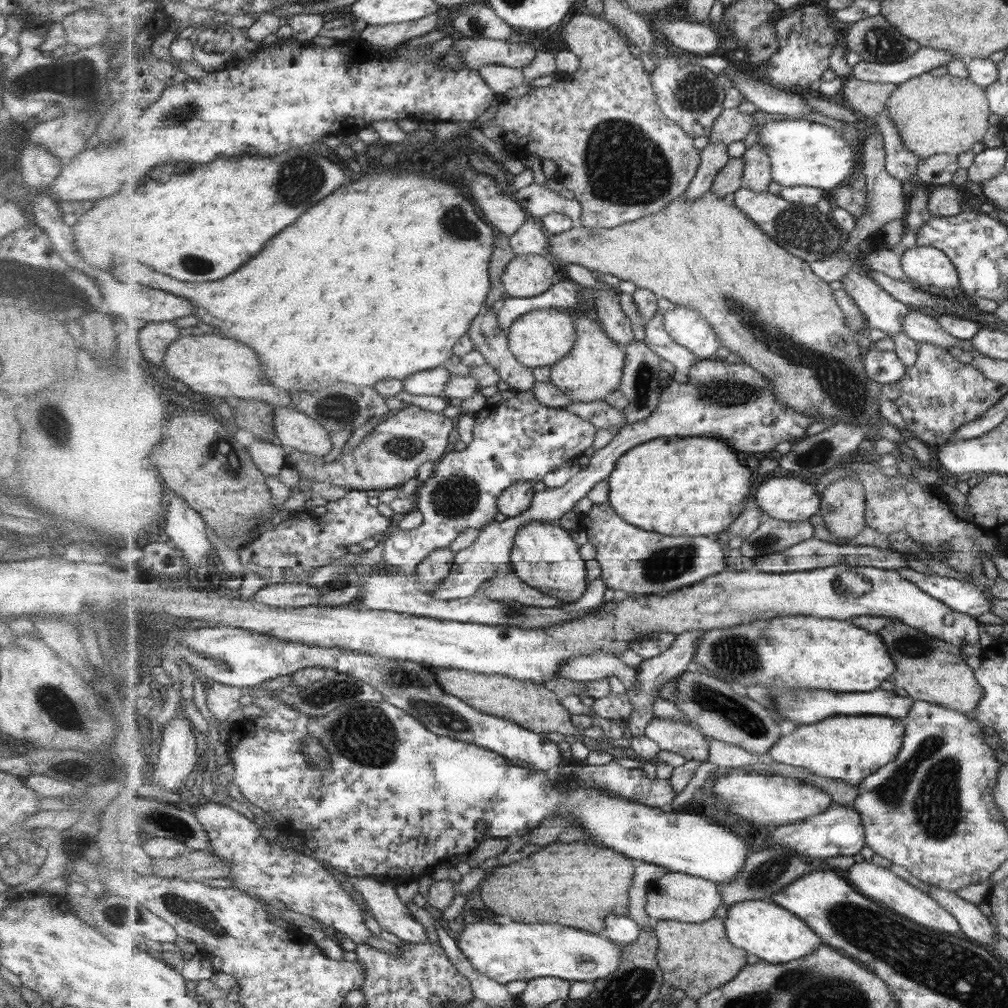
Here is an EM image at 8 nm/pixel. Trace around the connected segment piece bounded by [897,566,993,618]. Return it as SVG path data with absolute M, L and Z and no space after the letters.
M909 566L897 568L897 571L903 577L907 577L907 580L919 585L919 588L925 590L929 595L950 605L957 612L979 618L981 614L987 614L993 610L993 601L987 597L983 587L975 585L975 583L962 582L931 572L923 574Z

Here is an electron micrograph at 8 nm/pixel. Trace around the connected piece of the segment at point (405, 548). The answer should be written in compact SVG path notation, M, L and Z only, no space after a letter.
M533 390L517 393L516 396L502 404L489 404L477 414L474 427L474 439L461 452L451 452L434 463L431 477L425 480L423 487L417 493L417 510L424 514L424 524L416 530L403 531L394 528L384 539L383 559L394 565L406 575L416 576L418 565L431 552L439 548L451 546L461 532L469 528L483 530L495 521L499 514L499 496L519 480L543 481L550 472L558 470L563 464L575 459L584 460L583 453L593 446L597 428L578 414L545 406L537 399Z

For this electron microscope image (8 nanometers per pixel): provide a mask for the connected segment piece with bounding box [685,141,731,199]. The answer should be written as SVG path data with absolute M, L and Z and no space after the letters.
M709 142L701 152L702 164L699 166L697 174L691 187L685 194L685 198L699 199L704 196L713 187L713 182L717 178L717 174L725 168L725 165L731 160L729 156L729 146L727 143L711 143Z

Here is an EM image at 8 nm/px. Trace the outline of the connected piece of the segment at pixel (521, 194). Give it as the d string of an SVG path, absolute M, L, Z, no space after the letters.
M539 184L515 191L514 196L532 216L542 218L549 213L563 213L565 216L570 216L578 226L583 226L583 219L581 219L583 203L581 201L564 198L559 193L547 190Z

